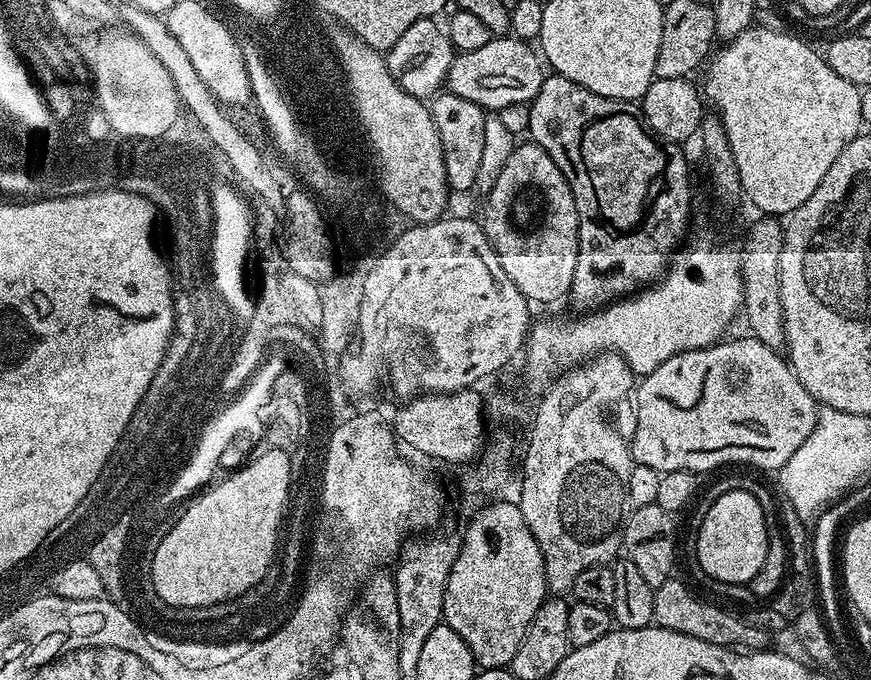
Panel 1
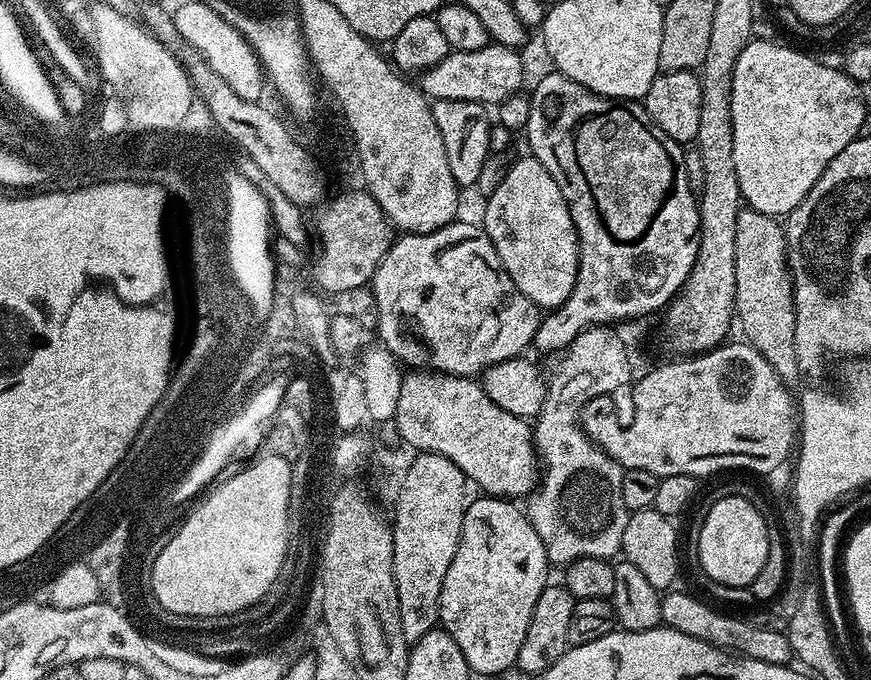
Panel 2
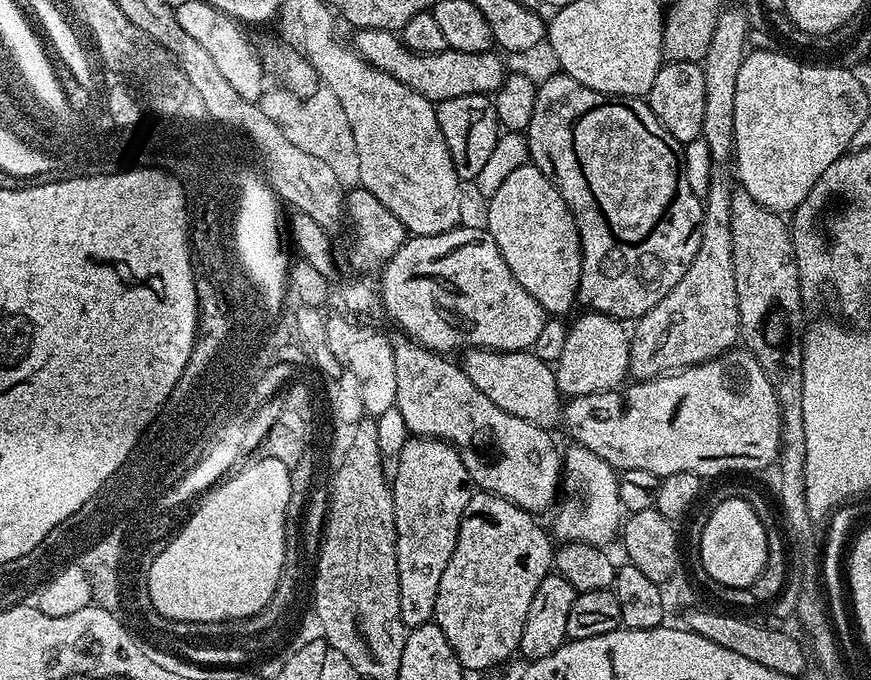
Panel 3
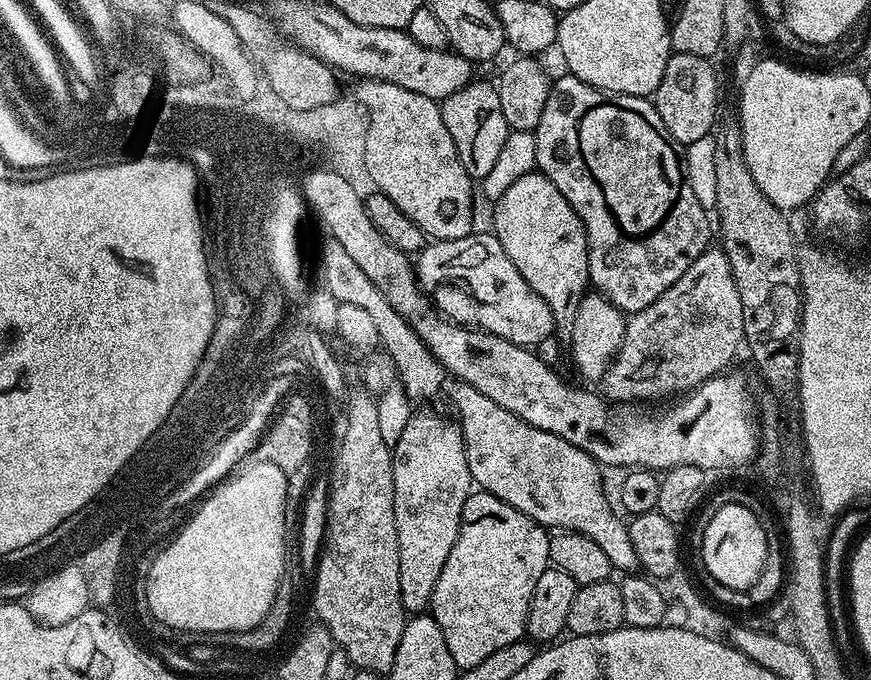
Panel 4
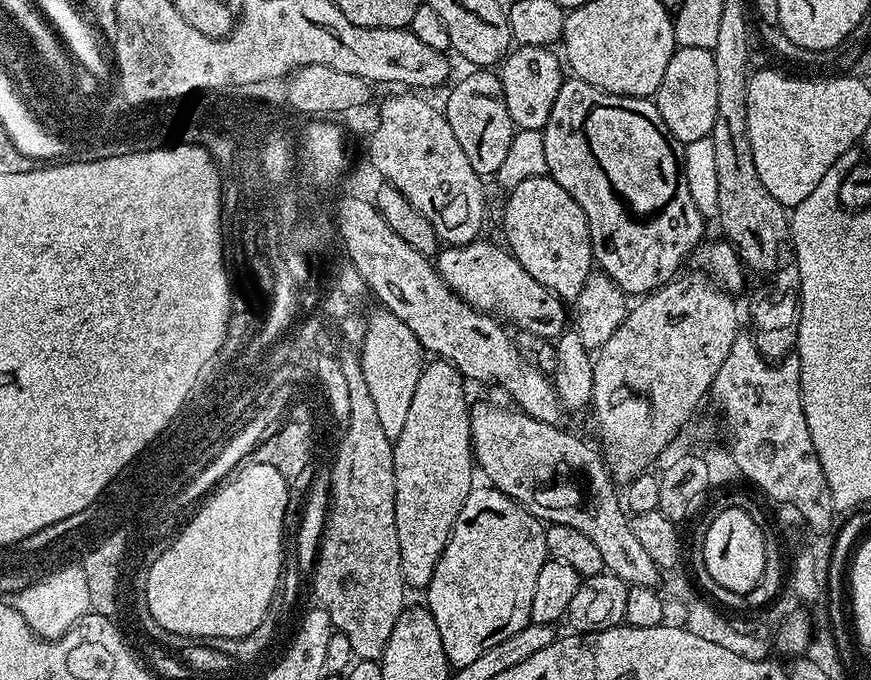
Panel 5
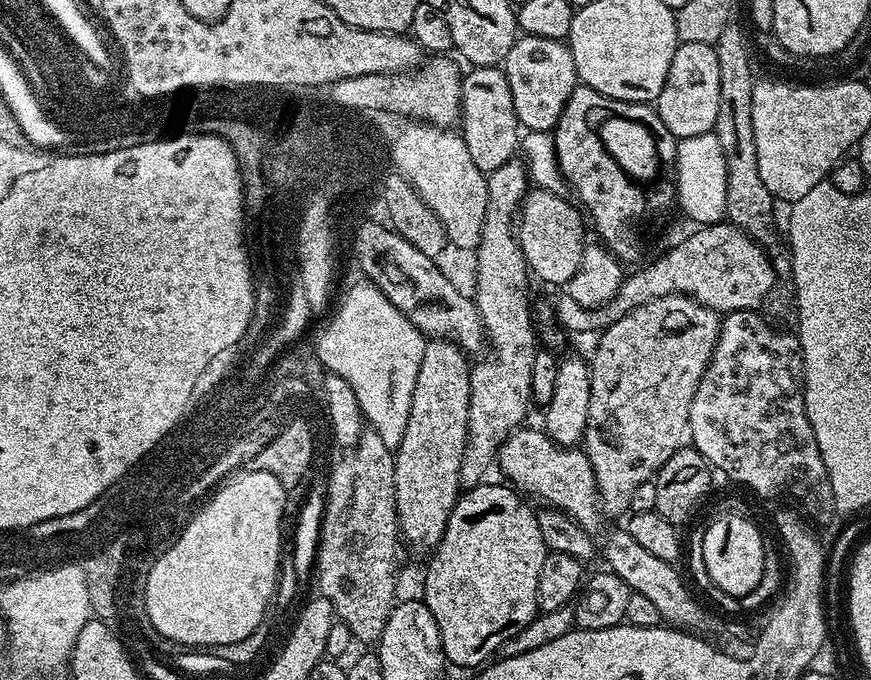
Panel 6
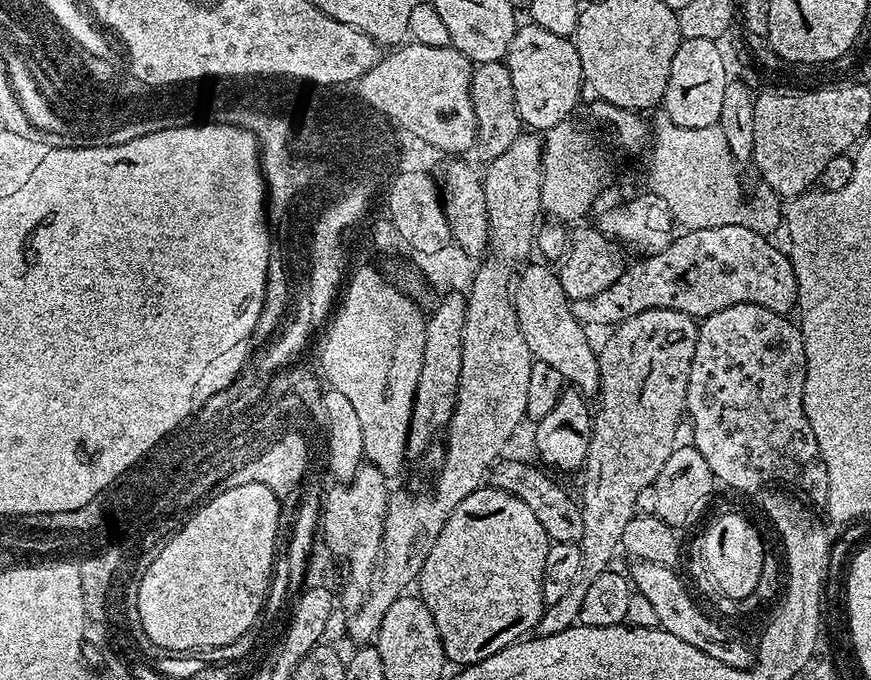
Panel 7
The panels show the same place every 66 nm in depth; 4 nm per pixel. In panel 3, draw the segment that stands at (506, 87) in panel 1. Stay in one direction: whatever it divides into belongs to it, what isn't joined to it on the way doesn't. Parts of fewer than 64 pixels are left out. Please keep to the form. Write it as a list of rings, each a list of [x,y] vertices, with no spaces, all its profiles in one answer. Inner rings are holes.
[[[357,28],[354,48],[360,57],[374,65],[377,70],[393,75],[398,82],[412,87],[430,101],[439,102],[446,98],[462,98],[466,94],[492,94],[500,87],[506,75],[506,67],[495,56],[495,51],[459,52],[445,48],[442,52],[415,52],[404,45],[395,32],[377,28]]]

